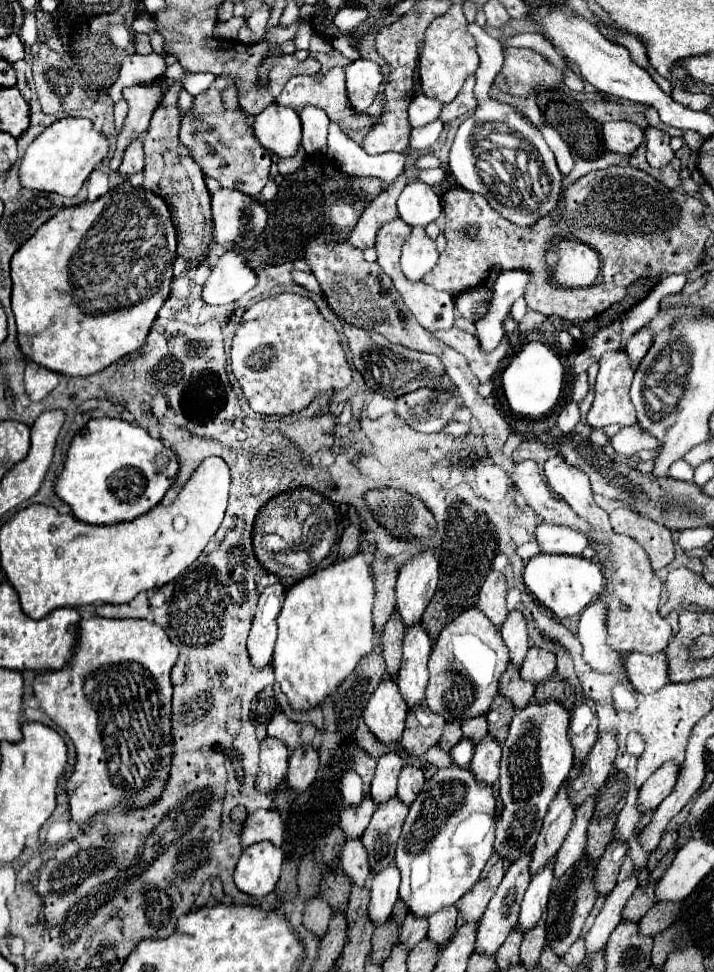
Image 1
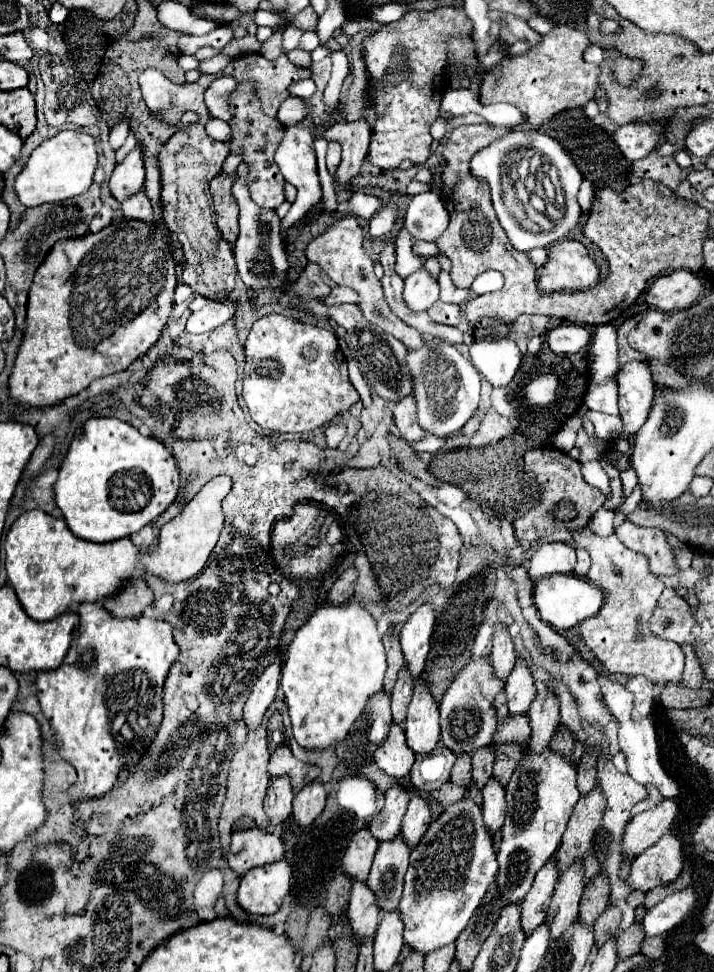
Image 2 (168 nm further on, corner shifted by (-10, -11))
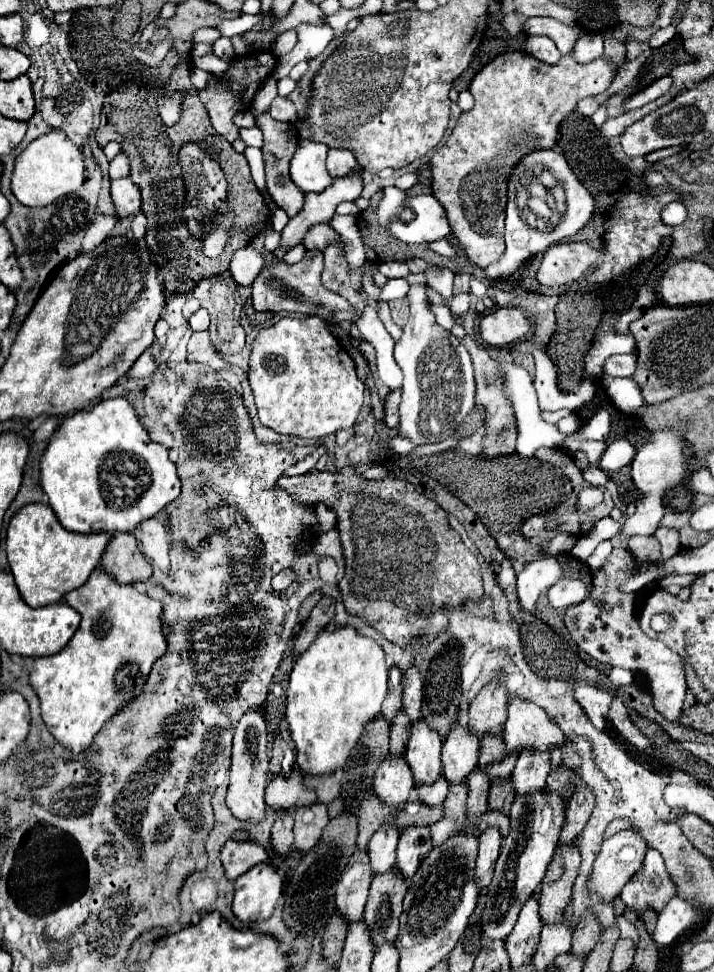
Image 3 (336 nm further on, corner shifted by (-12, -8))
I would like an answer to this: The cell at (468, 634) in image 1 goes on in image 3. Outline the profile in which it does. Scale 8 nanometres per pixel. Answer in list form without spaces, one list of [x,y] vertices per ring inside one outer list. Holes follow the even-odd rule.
[[[453,725],[445,743],[443,743],[443,775],[449,783],[463,781],[475,763],[479,761],[479,743],[481,739],[471,733],[469,725]]]

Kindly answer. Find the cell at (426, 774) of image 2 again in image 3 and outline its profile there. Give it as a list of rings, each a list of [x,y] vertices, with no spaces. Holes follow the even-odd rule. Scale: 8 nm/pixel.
[[[441,773],[435,783],[417,785],[415,791],[417,791],[417,797],[419,797],[421,803],[425,803],[425,805],[441,805],[445,801],[445,797],[447,797],[447,787],[449,787],[449,783]]]

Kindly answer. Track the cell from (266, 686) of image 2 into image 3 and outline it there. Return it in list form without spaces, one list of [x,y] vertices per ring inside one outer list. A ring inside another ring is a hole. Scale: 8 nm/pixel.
[[[251,707],[243,713],[241,721],[235,727],[233,739],[233,765],[231,765],[231,783],[227,791],[227,807],[237,819],[259,821],[265,813],[263,793],[269,783],[269,757],[267,757],[267,721],[265,707]]]

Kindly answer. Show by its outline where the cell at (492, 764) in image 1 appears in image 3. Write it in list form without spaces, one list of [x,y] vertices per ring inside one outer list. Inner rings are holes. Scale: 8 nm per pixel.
[[[487,827],[479,835],[479,857],[477,857],[477,867],[479,869],[479,885],[487,887],[493,877],[495,861],[499,857],[501,849],[501,829],[499,827]]]

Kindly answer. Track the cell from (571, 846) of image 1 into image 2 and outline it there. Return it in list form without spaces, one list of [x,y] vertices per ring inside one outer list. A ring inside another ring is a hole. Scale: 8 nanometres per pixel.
[[[575,862],[565,874],[559,876],[555,892],[551,896],[545,920],[549,924],[551,940],[561,938],[569,924],[575,922],[581,894],[583,894],[583,862]]]

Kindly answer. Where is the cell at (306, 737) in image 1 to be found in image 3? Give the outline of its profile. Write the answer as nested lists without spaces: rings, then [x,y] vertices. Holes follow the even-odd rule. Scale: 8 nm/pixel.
[[[293,769],[289,775],[275,775],[271,777],[265,789],[265,801],[273,809],[287,809],[295,811],[299,805],[311,805],[317,801],[313,789],[307,789],[303,775],[299,769]]]

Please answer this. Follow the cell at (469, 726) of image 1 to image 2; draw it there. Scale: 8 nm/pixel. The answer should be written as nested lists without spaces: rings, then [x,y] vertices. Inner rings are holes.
[[[485,746],[485,748],[479,748],[477,752],[473,752],[471,756],[471,762],[473,762],[473,782],[479,790],[483,790],[483,786],[489,782],[491,778],[491,772],[493,772],[493,748],[491,746]]]

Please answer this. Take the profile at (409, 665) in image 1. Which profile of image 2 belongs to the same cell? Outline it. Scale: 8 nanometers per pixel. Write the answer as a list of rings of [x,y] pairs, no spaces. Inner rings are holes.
[[[423,680],[415,682],[415,694],[405,722],[407,746],[415,754],[433,754],[439,744],[439,710]]]

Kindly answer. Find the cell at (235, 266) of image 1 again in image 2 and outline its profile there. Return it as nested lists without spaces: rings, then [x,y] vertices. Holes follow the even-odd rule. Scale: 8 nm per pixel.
[[[229,298],[229,304],[227,302],[207,302],[201,310],[197,310],[189,316],[187,330],[191,334],[201,334],[201,332],[213,330],[213,328],[225,324],[227,320],[231,320],[233,314],[235,314],[235,304],[231,304],[231,298]]]

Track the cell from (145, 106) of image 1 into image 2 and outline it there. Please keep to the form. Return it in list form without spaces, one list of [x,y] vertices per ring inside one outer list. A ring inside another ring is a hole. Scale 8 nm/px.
[[[137,146],[125,160],[123,164],[115,166],[111,180],[109,180],[109,188],[111,194],[115,196],[117,202],[127,200],[129,196],[137,194],[143,188],[143,180],[145,180],[145,168],[141,162],[141,148]]]

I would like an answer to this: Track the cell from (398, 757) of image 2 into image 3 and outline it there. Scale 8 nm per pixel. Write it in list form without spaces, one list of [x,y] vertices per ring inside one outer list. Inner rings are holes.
[[[403,755],[387,757],[379,763],[373,777],[373,789],[385,803],[405,805],[411,799],[409,793],[413,787],[413,773]]]

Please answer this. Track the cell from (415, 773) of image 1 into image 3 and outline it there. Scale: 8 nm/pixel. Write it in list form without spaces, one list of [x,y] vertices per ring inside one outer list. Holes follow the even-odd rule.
[[[411,825],[401,831],[399,847],[397,847],[397,869],[409,879],[415,875],[419,861],[431,851],[431,833],[429,825]]]

